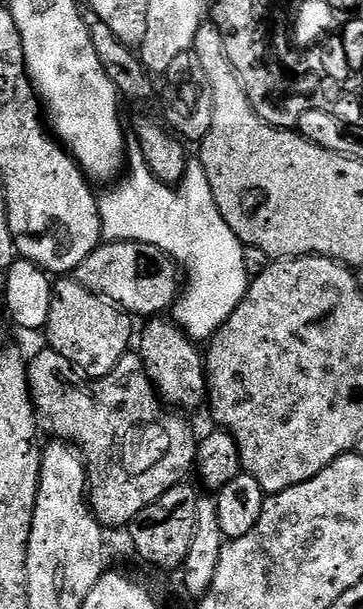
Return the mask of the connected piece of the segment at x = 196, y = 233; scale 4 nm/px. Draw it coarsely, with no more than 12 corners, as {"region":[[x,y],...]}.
{"region":[[139,149],[98,195],[103,238],[185,271],[169,311],[209,340],[245,300],[248,251],[213,188],[182,198]]}

